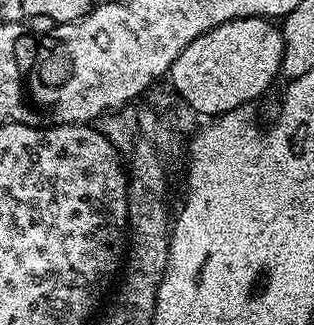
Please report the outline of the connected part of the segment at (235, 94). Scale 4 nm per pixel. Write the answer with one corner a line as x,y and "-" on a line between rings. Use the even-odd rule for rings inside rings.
261,16
240,18
224,22
196,38
196,42
188,45
176,58
169,70
168,80
174,83
174,88
178,91
177,99
190,107
199,117
223,116
225,112
253,105
253,100
260,99
269,90
270,83
276,78
279,79
283,55
284,38
277,23

